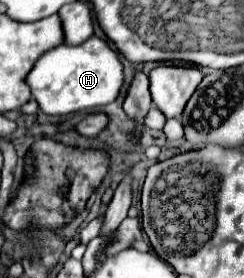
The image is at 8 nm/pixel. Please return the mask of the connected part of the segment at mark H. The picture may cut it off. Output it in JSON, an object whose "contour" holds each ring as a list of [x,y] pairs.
{"contour":[[[92,36],[80,46],[56,46],[48,50],[26,78],[34,100],[44,114],[72,114],[114,102],[124,86],[124,64],[106,40]]]}

